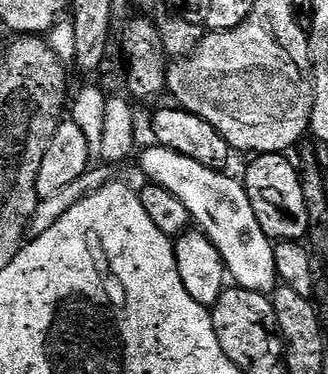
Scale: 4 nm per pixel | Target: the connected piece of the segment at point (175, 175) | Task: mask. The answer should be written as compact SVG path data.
M158 144L140 153L139 166L147 177L148 183L164 186L191 214L194 225L221 252L223 265L232 283L244 290L255 290L258 294L270 295L277 285L275 277L275 251L273 242L261 230L257 215L253 212L244 183L237 177L230 178L223 170L210 170L205 164L197 164L197 160L189 160L189 156L181 156L169 148Z

